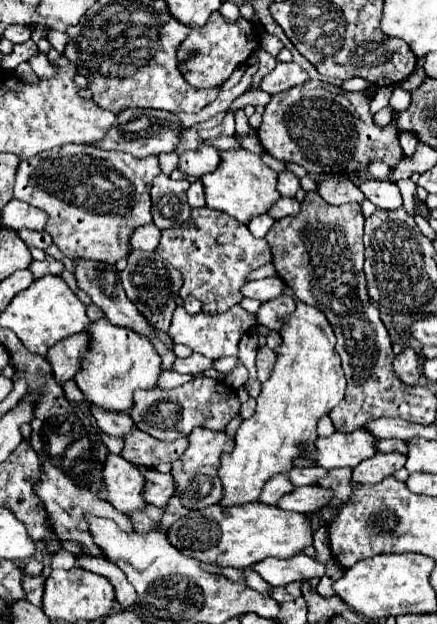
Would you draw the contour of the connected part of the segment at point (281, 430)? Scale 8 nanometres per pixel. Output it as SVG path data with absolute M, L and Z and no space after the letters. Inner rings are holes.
M298 301L296 311L284 319L280 335L284 343L276 349L278 361L270 379L262 383L256 413L236 431L234 449L220 457L218 477L224 487L220 507L258 501L266 479L278 473L286 475L294 467L294 459L308 453L314 455L318 419L328 415L328 411L344 399L346 377L340 367L340 357L334 351L336 337L326 315Z

